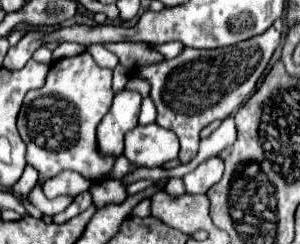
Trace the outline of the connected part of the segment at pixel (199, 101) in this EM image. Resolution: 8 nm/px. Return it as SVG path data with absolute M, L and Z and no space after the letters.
M277 20L267 32L253 36L251 40L239 42L229 48L197 50L183 48L179 56L157 64L139 66L133 76L143 78L151 84L151 100L157 108L157 124L173 130L181 142L179 158L183 164L195 158L199 150L199 132L213 120L223 120L233 114L255 90L259 76L265 72L275 48L281 42L283 22Z

